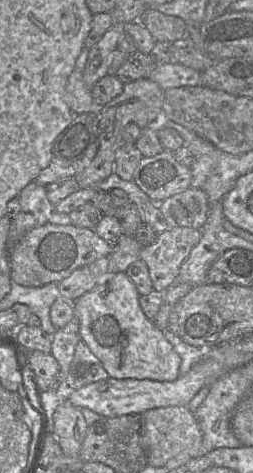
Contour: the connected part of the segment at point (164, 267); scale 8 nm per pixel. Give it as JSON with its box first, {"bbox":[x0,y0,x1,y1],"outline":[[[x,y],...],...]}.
{"bbox":[140,227,200,292],"outline":[[[170,227],[154,243],[141,249],[140,259],[148,267],[154,290],[165,292],[177,281],[182,264],[200,237],[200,229]]]}

